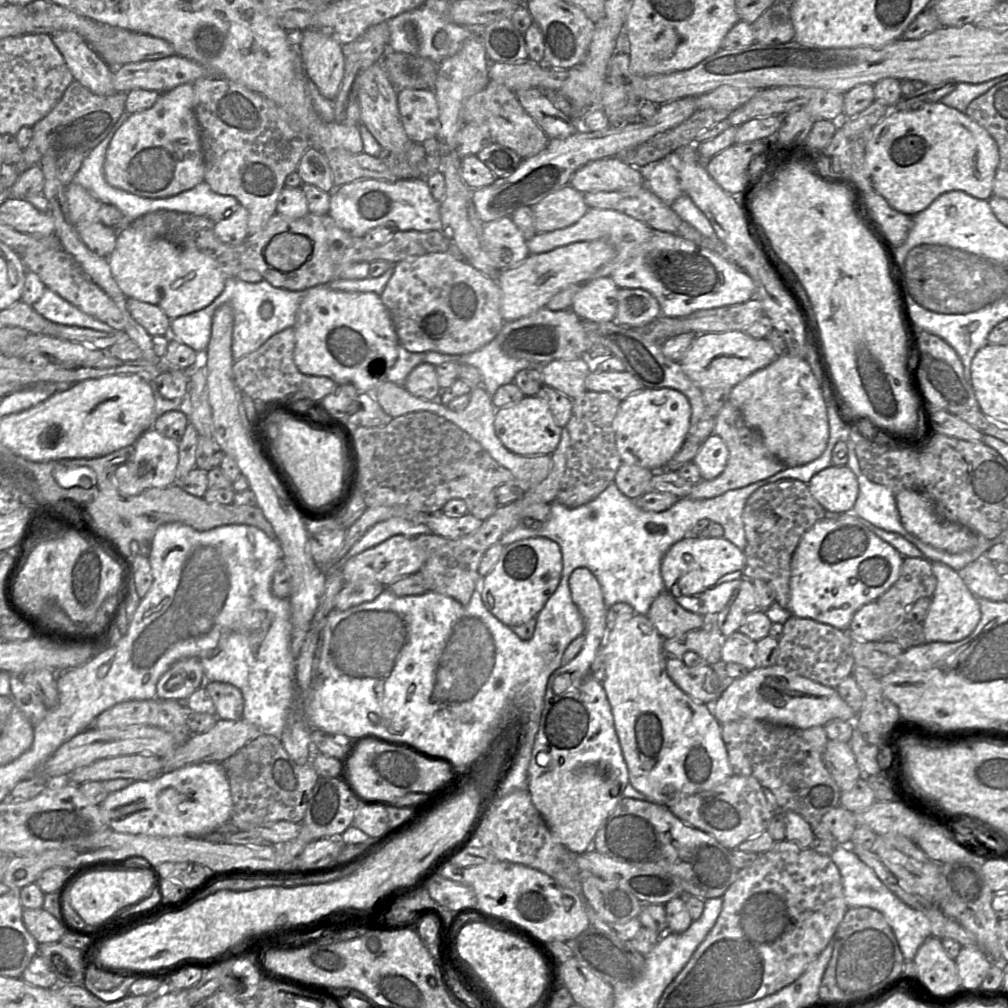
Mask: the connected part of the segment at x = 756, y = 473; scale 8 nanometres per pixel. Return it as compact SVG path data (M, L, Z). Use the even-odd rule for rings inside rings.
M728 400L715 417L714 433L720 436L729 451L729 457L723 472L714 479L701 480L693 489L688 499L709 499L729 490L743 488L749 484L764 480L787 468L766 448L761 434L746 425L740 410Z

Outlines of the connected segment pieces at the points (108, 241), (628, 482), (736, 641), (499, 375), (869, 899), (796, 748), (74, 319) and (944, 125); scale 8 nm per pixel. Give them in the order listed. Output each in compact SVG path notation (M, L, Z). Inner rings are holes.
M79 223L76 231L84 245L96 255L108 258L113 252L118 231L102 223Z
M621 462L613 482L622 494L628 498L637 499L652 491L651 479L653 473L654 471L648 468Z
M734 632L724 639L721 661L738 663L752 670L758 667L756 642L741 632Z
M497 338L470 353L444 354L436 351L423 352L423 362L434 366L449 361L476 367L482 375L482 385L490 396L500 386L512 383L515 375L520 370L530 367L540 368L543 365L533 364L526 359L507 356L502 351Z
M838 845L829 856L839 869L847 908L868 907L879 911L891 927L905 961L913 961L920 946L931 936L929 920L893 894L850 846Z
M744 718L721 724L721 727L722 739L734 774L752 776L762 787L770 789L776 797L780 811L796 812L812 826L819 824L825 813L840 805L841 790L826 768L822 757L828 741L823 726L800 729Z
M45 288L39 301L31 306L44 318L57 324L89 328L106 333L115 332L106 323L82 312L76 306L48 288Z
M936 102L910 111L892 109L872 128L866 144L865 162L874 191L892 208L913 217L938 196L950 191L962 191L976 199L989 200L993 196L999 151L992 136L966 113Z

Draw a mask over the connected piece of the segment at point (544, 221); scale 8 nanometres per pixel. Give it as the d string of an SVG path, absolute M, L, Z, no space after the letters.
M568 184L532 206L537 233L563 229L576 223L589 209L583 195Z

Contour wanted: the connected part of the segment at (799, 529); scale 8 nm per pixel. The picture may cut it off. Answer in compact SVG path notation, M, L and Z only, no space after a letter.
M784 478L759 487L748 497L742 513L746 535L746 547L743 551L745 555L744 578L751 581L755 579L765 581L773 590L775 601L788 610L792 556L803 534L818 520L825 517L826 510L811 495L808 483Z

